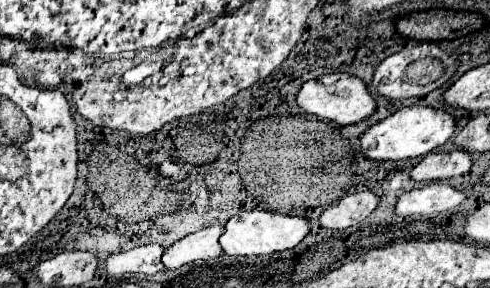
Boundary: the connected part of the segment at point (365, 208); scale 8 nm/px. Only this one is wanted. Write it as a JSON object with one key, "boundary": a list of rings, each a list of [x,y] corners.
{"boundary":[[[372,191],[348,195],[322,213],[320,225],[328,229],[346,229],[356,223],[362,223],[378,207],[378,201],[378,195],[374,195]]]}

